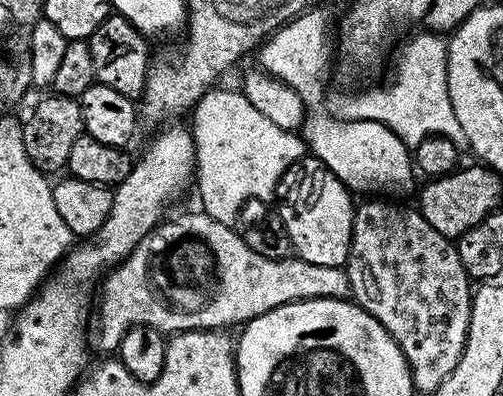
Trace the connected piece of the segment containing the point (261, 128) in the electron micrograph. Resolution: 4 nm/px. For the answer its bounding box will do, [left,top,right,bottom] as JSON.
[191,86,307,226]

